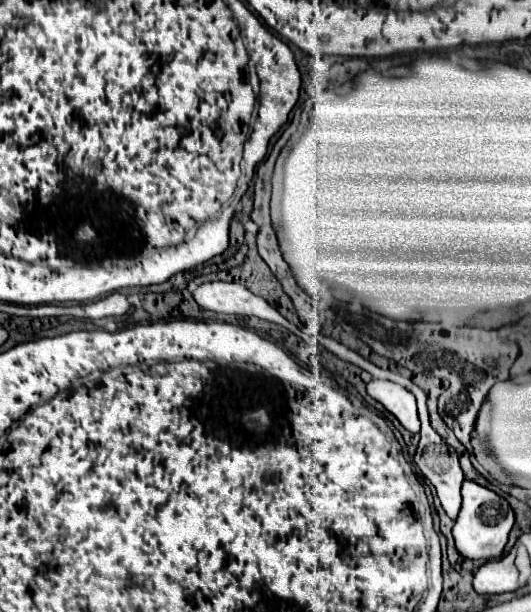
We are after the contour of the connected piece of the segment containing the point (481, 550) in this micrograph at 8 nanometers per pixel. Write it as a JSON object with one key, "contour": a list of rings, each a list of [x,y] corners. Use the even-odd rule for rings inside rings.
{"contour":[[[466,479],[462,483],[462,509],[454,523],[452,535],[456,541],[456,549],[464,557],[468,557],[472,561],[480,561],[480,559],[488,561],[488,559],[500,557],[504,551],[504,545],[508,541],[508,533],[510,533],[512,525],[514,525],[514,511],[502,495],[498,495],[492,489],[482,487],[470,479]]]}

